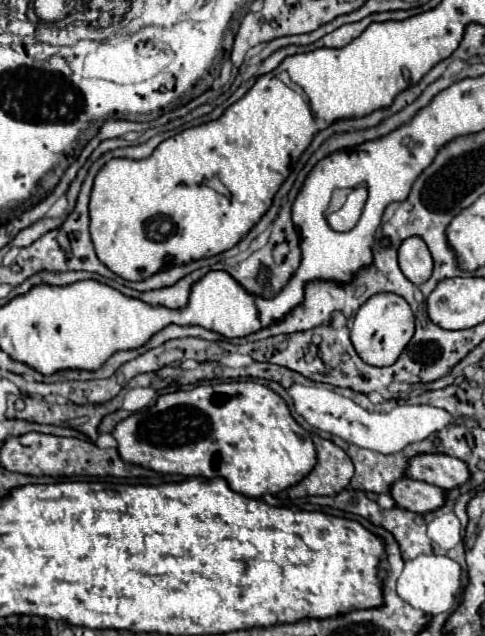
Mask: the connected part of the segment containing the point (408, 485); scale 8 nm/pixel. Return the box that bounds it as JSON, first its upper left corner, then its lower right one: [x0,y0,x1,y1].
[391,476,447,514]

